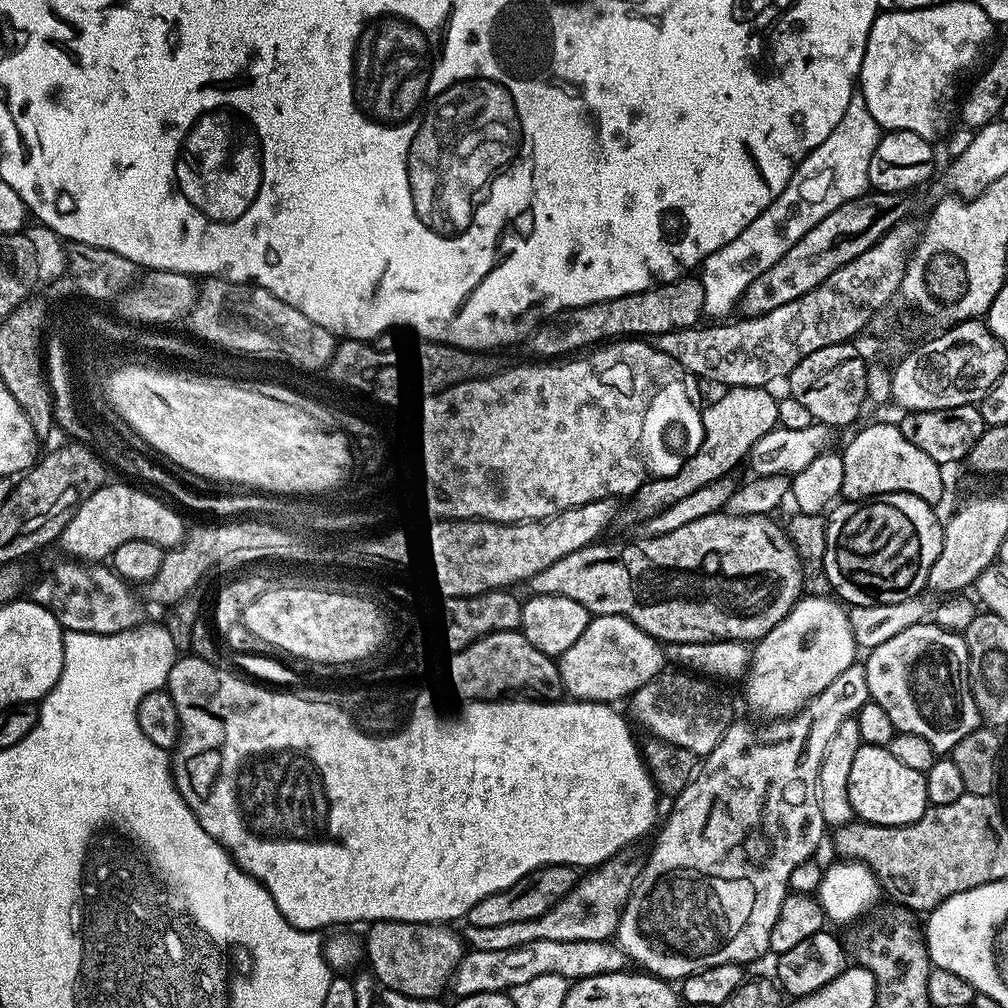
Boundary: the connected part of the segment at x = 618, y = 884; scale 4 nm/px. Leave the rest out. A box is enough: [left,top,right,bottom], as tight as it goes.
[466,855,638,950]

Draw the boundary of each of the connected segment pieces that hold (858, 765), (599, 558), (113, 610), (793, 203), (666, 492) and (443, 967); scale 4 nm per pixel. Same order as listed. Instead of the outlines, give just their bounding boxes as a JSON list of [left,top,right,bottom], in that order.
[[849,743,930,826],[527,511,805,643],[32,561,139,634],[702,95,881,317],[635,387,779,521],[366,920,466,998]]

